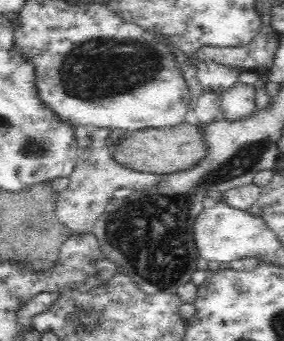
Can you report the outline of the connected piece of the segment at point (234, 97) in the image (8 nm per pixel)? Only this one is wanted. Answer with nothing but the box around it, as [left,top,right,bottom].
[219,82,257,119]

